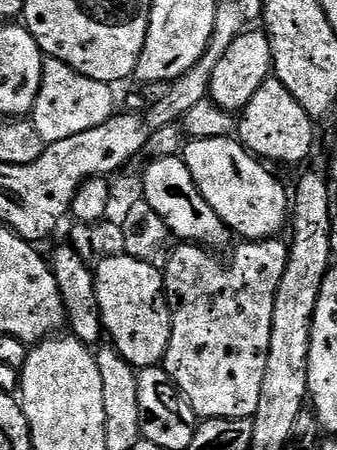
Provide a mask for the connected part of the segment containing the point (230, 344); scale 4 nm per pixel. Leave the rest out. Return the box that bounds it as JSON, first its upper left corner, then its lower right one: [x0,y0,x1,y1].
[162,238,289,420]

